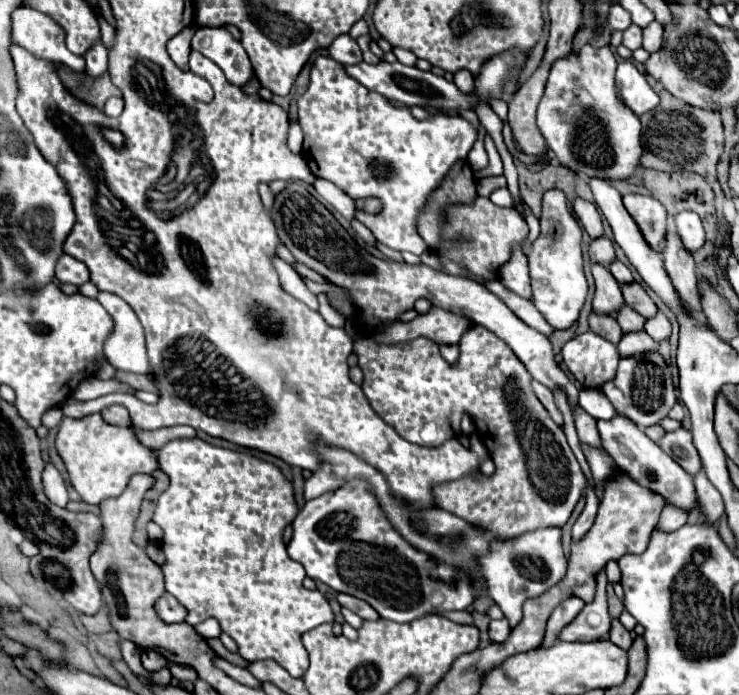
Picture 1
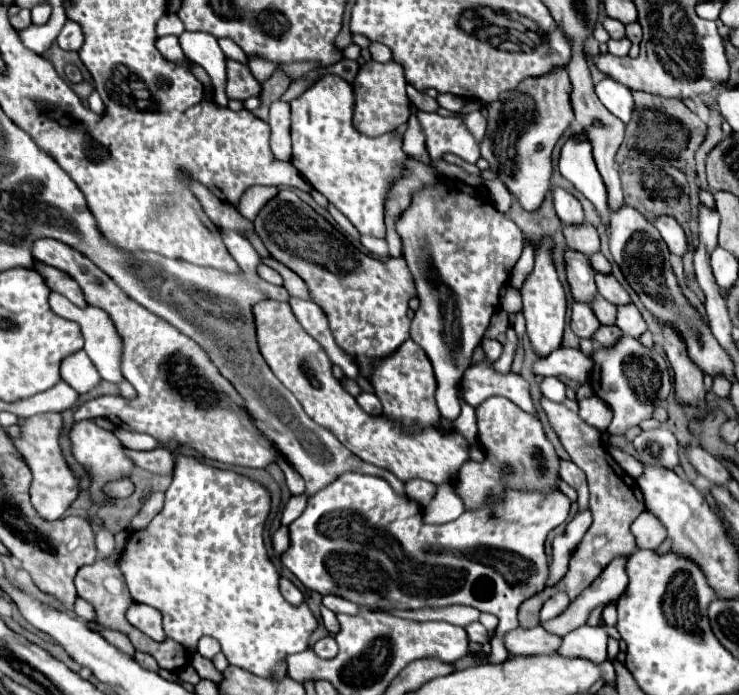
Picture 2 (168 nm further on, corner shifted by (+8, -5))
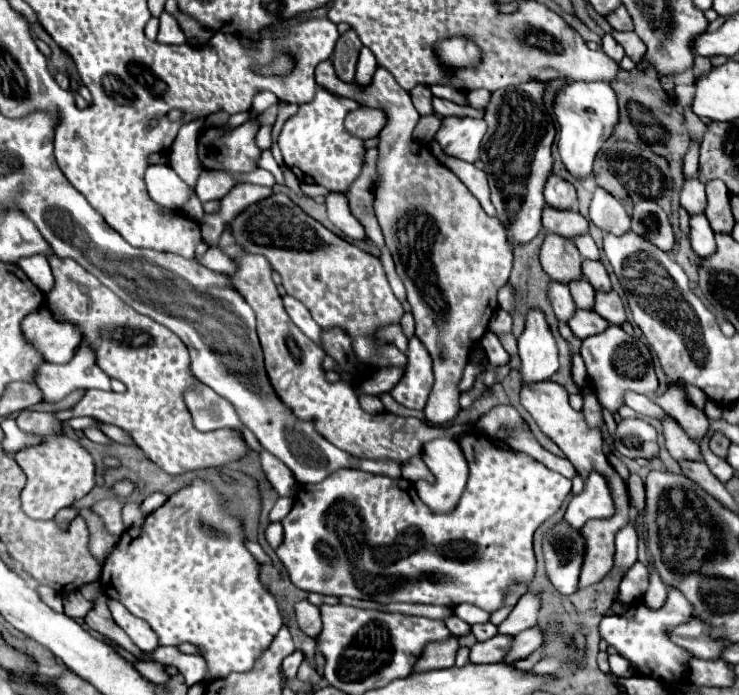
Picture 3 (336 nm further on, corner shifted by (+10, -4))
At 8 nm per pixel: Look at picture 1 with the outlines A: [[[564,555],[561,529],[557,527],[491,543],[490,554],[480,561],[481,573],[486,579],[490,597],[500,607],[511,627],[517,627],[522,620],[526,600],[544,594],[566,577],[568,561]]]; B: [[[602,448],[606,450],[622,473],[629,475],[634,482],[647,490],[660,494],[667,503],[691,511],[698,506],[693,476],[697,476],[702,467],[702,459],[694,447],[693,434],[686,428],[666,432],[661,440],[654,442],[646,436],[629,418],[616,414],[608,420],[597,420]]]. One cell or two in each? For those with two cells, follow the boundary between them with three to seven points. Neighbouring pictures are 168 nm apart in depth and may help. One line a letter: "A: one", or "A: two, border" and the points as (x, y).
A: one
B: two, border (657, 442), (674, 460), (692, 477)

